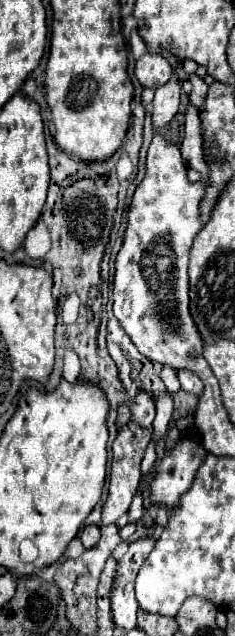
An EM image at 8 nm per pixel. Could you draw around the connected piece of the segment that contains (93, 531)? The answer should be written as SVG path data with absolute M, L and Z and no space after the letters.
M88 525L88 527L84 527L84 531L82 531L82 535L80 535L80 541L82 541L82 545L84 545L86 549L94 547L94 545L100 541L100 527L98 527L98 525Z

